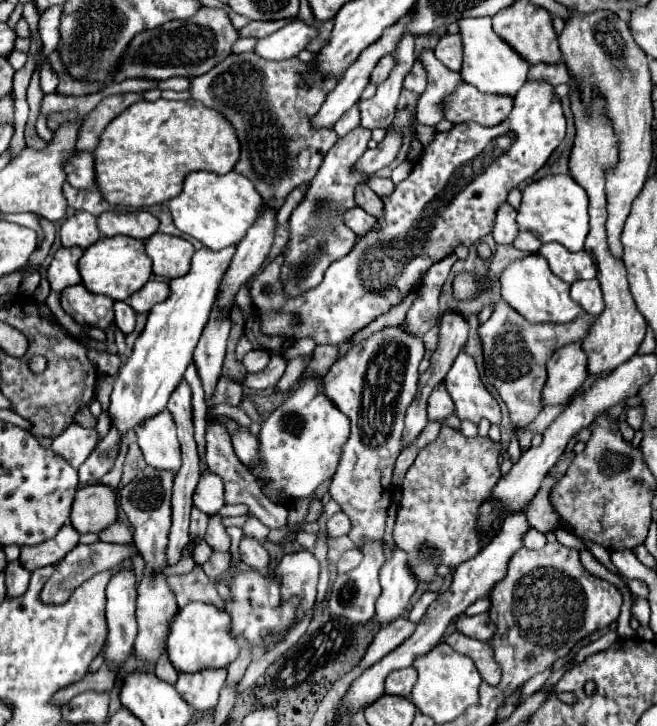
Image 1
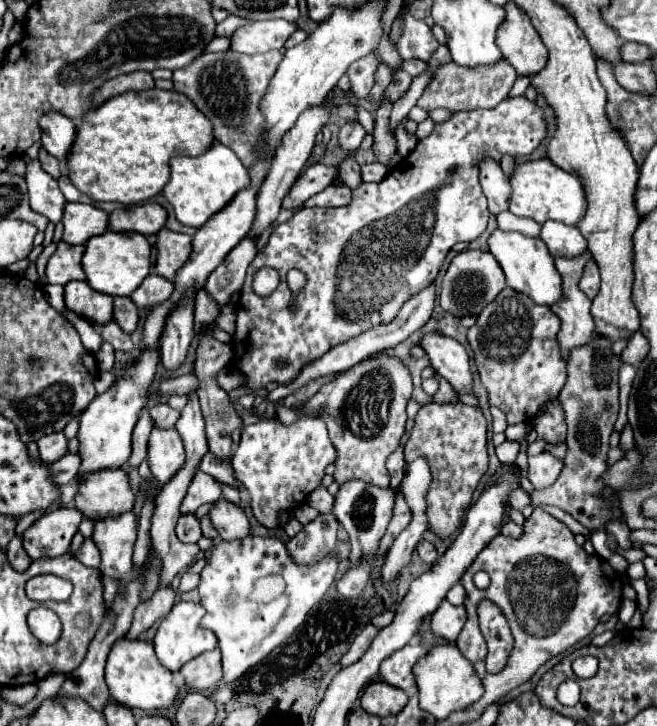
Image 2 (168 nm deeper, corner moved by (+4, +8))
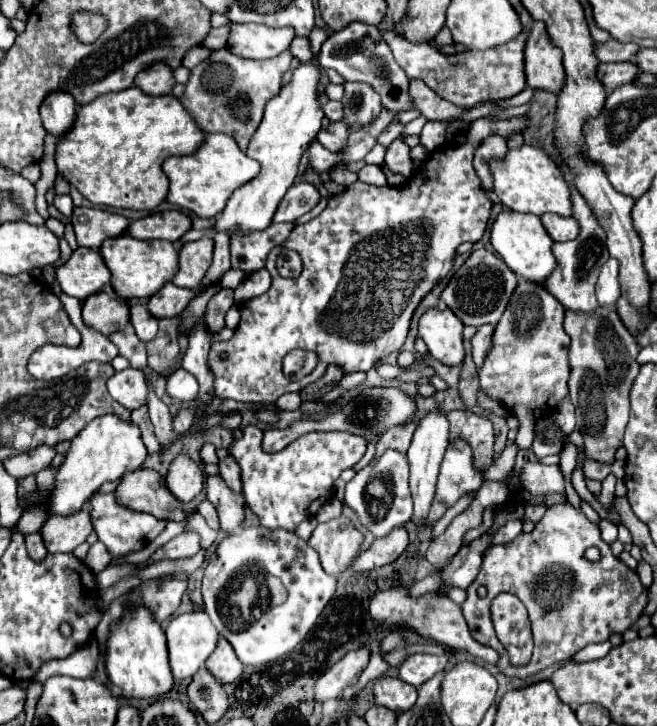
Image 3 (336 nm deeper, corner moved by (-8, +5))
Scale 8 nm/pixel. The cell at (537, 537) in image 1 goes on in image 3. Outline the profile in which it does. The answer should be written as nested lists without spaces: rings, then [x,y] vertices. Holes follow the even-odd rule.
[[[508,520],[494,536],[492,536],[492,546],[494,544],[506,544],[510,540],[514,540],[518,534],[522,532],[522,520]]]

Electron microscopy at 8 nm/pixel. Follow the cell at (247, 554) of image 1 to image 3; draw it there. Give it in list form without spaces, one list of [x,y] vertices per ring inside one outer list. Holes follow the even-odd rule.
[[[208,476],[206,478],[206,498],[218,510],[220,528],[226,534],[232,534],[236,528],[240,528],[244,520],[242,494],[234,494],[220,476]]]

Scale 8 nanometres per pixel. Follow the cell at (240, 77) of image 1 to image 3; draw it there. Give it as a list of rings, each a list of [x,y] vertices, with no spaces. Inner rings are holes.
[[[226,48],[214,50],[204,62],[190,70],[190,80],[180,102],[204,132],[230,134],[244,152],[248,138],[252,138],[262,120],[266,102],[280,92],[282,74],[290,68],[290,62],[290,52],[278,54],[270,60],[246,60]]]

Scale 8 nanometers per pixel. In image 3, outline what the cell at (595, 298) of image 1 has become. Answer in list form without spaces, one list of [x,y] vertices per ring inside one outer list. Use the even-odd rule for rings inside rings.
[[[610,258],[600,270],[600,276],[596,282],[596,298],[598,298],[600,306],[606,306],[606,304],[614,304],[618,296],[620,296],[618,262],[614,258]]]

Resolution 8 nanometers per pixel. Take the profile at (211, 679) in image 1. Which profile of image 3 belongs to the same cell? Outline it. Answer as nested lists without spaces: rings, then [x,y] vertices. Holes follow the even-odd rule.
[[[220,638],[216,650],[210,654],[206,668],[216,676],[216,680],[220,680],[222,684],[236,680],[242,674],[242,662],[236,658],[232,646],[228,640]]]

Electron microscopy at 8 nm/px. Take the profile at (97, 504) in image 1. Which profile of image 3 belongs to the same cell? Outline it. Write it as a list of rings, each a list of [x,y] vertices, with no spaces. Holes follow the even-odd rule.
[[[140,468],[132,474],[126,474],[116,488],[118,502],[122,506],[130,506],[138,512],[148,512],[160,520],[180,522],[186,510],[184,504],[170,494],[164,478],[156,470]]]

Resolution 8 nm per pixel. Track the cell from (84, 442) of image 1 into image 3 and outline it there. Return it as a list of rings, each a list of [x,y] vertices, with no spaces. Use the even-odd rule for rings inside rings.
[[[38,446],[36,450],[30,450],[28,454],[18,454],[12,458],[4,460],[4,468],[8,470],[10,476],[14,476],[16,480],[26,478],[26,476],[34,476],[40,470],[44,470],[50,460],[54,458],[54,448],[52,446]]]

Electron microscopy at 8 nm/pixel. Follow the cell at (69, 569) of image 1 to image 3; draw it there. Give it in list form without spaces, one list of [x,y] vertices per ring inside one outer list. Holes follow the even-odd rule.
[[[96,542],[94,546],[90,546],[84,564],[86,564],[90,570],[100,572],[100,570],[104,570],[104,568],[110,564],[110,560],[112,560],[112,554],[108,554],[108,548],[106,548],[102,542]]]

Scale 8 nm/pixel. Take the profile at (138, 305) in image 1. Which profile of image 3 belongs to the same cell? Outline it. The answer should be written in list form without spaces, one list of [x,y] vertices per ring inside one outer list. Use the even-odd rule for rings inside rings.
[[[168,282],[162,290],[158,290],[150,300],[148,300],[148,310],[154,318],[174,318],[180,316],[184,306],[192,300],[192,290],[188,288],[178,288],[172,282]]]

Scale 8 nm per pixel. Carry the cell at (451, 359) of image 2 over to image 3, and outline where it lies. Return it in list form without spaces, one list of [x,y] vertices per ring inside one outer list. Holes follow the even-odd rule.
[[[430,308],[418,322],[418,334],[426,342],[428,352],[446,366],[460,366],[464,360],[462,328],[462,322],[448,308]]]

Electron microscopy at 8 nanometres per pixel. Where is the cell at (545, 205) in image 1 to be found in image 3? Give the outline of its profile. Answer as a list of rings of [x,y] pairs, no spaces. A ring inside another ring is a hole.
[[[522,144],[520,148],[510,148],[502,160],[490,158],[488,166],[494,178],[494,194],[506,208],[512,208],[516,212],[532,212],[536,216],[542,216],[546,212],[572,216],[568,184],[560,174],[560,168],[542,150]]]

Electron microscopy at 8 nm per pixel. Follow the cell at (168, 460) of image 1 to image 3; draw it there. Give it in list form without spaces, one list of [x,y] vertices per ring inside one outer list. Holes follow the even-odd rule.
[[[180,454],[174,458],[166,484],[172,494],[176,494],[178,500],[182,502],[192,502],[204,488],[204,472],[198,464],[194,464],[188,456]]]

